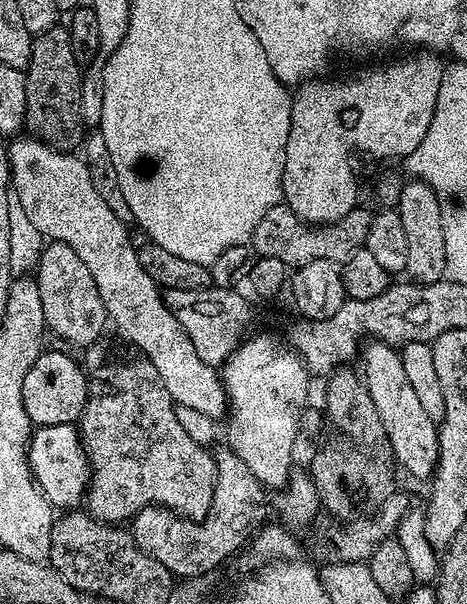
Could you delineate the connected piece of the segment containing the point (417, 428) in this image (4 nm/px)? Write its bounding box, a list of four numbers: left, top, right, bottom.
[362,340,441,479]

